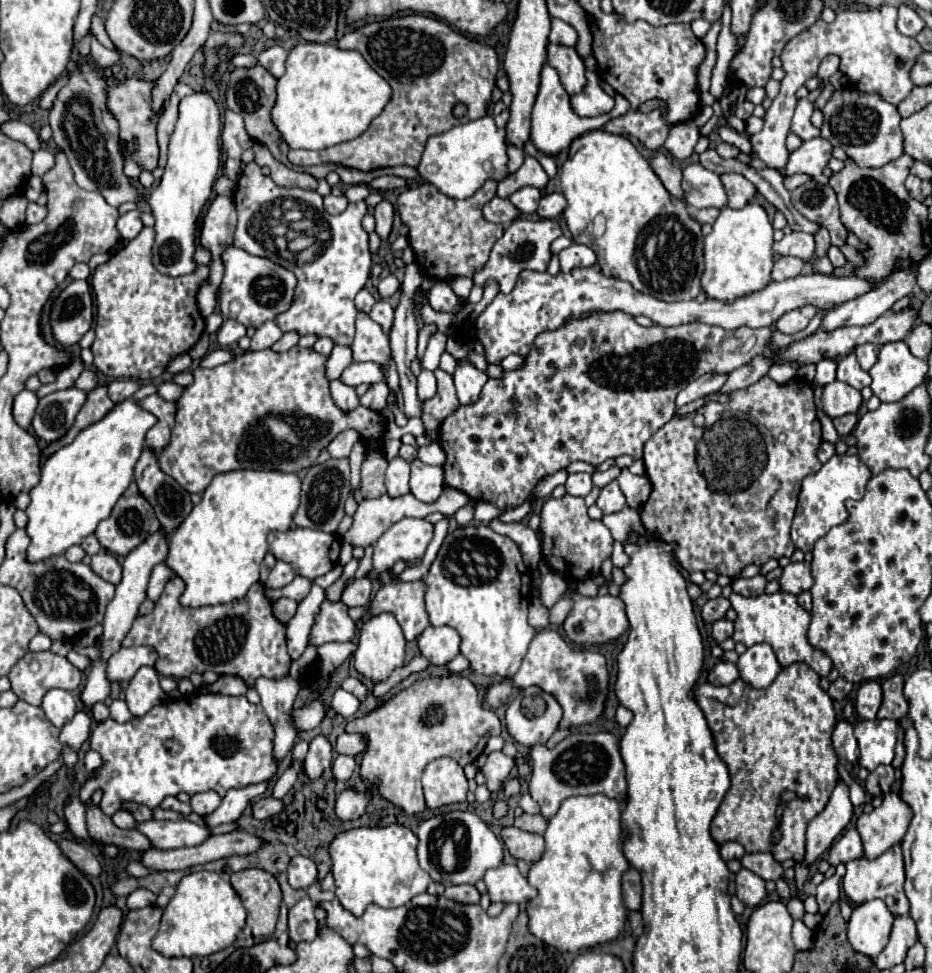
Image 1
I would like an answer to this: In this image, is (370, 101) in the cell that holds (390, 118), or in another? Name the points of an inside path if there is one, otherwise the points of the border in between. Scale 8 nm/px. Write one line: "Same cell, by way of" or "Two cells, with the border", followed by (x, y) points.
Two cells, with the border (353, 139), (367, 131), (371, 122), (381, 115), (381, 112), (383, 112), (392, 96), (392, 88), (387, 80), (380, 74), (377, 74), (367, 62)

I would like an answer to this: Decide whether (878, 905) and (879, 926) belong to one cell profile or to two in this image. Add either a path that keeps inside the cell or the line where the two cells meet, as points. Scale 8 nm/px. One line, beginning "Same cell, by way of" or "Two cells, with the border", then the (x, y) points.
Same cell, by way of (881, 925)

